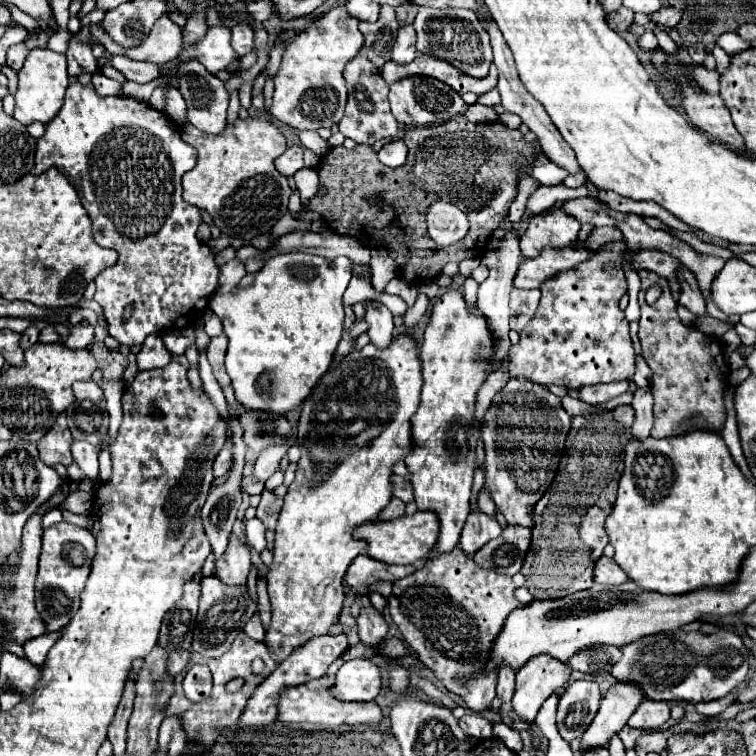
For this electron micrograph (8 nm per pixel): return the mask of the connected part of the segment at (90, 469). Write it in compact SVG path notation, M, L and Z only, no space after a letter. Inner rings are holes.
M73 441L71 445L71 455L73 461L81 467L85 477L95 479L99 475L99 461L97 461L97 451L91 443L87 441Z

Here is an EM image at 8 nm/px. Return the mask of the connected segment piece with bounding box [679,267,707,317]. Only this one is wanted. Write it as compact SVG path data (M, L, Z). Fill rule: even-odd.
M681 267L681 273L679 273L679 281L681 281L681 299L679 303L685 305L685 309L689 309L693 315L705 315L705 297L701 295L699 287L697 287L697 281L693 277L693 273L685 267Z

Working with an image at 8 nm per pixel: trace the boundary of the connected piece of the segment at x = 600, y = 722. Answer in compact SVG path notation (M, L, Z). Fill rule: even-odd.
M615 683L603 697L595 721L589 725L587 733L583 733L579 751L609 747L611 737L627 725L627 719L633 715L641 701L643 693L637 685Z

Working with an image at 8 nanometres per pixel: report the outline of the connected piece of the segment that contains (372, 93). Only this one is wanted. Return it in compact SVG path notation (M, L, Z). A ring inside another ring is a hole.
M361 51L357 53L345 67L345 81L349 89L349 101L345 107L345 115L339 121L339 131L353 139L355 143L367 143L373 145L379 139L395 139L399 133L397 121L389 111L389 85L383 81L381 71L367 59L367 55Z

